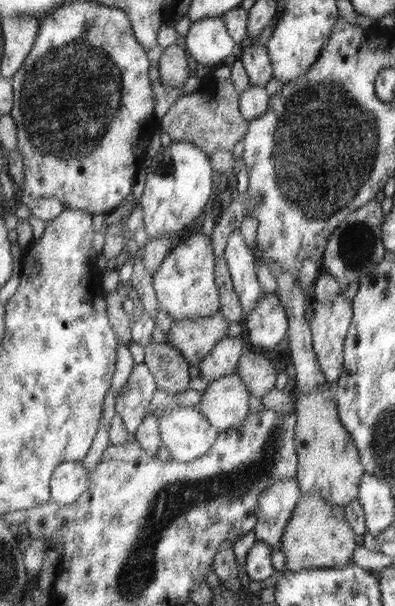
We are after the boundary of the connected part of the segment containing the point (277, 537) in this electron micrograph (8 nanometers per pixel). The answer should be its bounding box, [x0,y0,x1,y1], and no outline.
[254,476,303,549]

